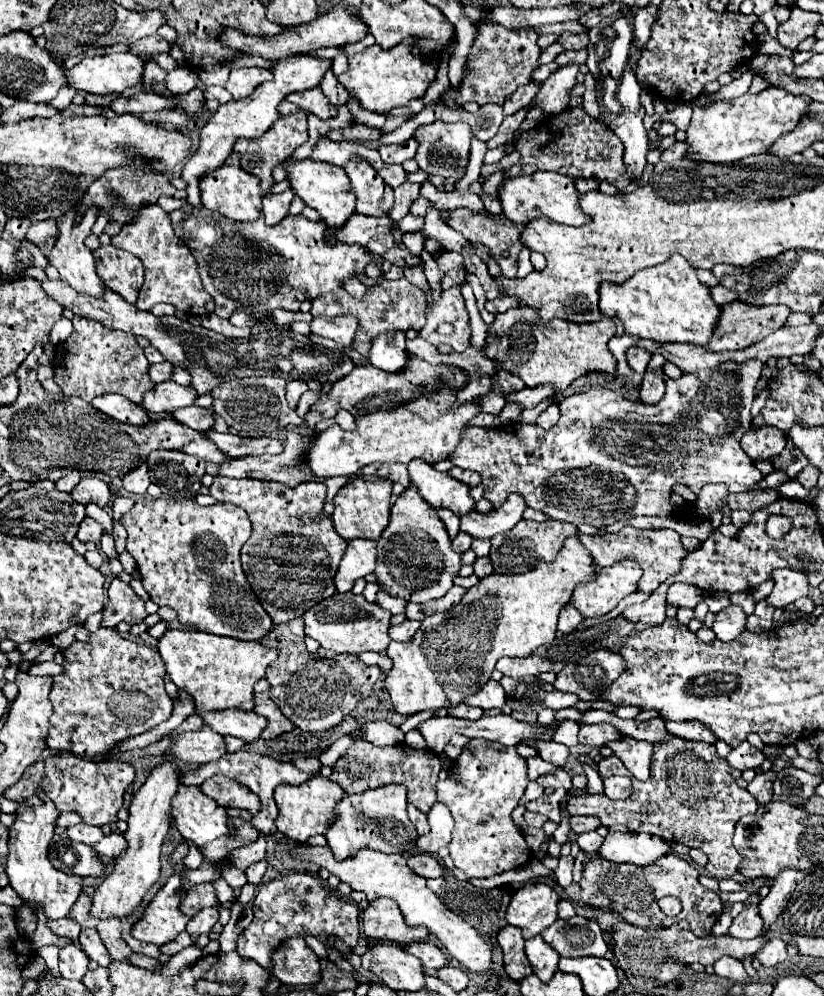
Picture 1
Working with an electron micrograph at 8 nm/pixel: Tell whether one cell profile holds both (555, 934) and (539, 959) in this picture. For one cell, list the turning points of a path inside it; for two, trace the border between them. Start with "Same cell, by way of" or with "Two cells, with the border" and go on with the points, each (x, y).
Two cells, with the border (542, 934), (543, 940), (546, 941), (547, 944), (550, 944), (554, 949), (556, 949), (556, 951), (558, 951), (558, 953), (561, 955), (561, 957)

